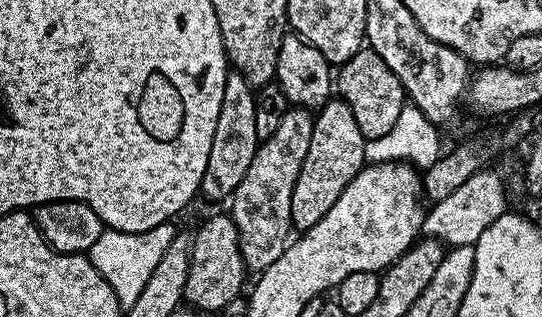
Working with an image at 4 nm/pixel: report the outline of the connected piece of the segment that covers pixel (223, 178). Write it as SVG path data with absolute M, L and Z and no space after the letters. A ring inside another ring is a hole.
M233 71L227 72L224 83L224 103L216 119L216 135L212 135L212 151L208 151L208 167L204 167L204 179L200 190L201 196L210 201L222 201L233 198L240 179L248 175L252 159L260 144L256 135L255 90L244 79L244 75Z

